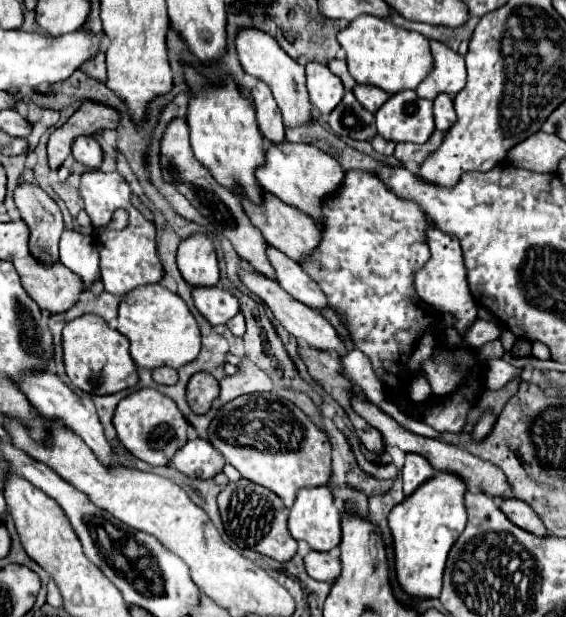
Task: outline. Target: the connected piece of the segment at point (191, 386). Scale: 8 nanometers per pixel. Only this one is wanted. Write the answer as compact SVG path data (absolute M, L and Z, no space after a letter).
M199 372L191 376L187 384L187 404L195 414L207 414L217 396L219 382L209 372Z

